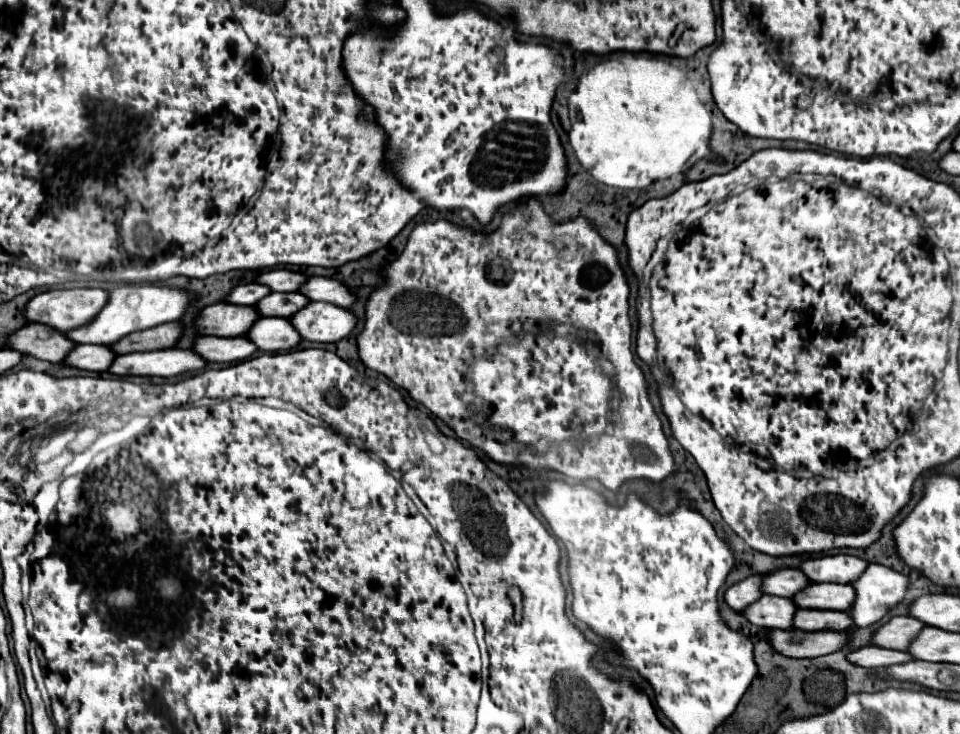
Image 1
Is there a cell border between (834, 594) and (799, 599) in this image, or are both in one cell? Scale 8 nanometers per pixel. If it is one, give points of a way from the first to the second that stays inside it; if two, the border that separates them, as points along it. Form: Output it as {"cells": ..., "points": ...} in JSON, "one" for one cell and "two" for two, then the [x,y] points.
{"cells":"one","points":[[830,597]]}

